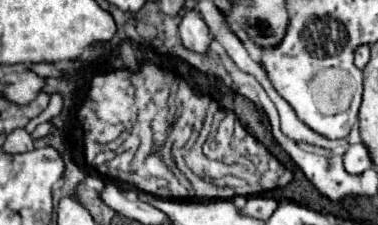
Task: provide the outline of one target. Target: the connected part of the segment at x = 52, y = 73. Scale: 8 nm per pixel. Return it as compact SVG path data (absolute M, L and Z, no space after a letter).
M37 63L37 65L33 65L31 69L33 69L37 75L41 75L41 77L65 77L65 71L57 69L57 67L51 65L51 63Z

